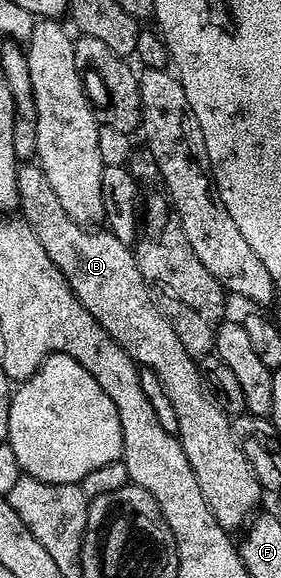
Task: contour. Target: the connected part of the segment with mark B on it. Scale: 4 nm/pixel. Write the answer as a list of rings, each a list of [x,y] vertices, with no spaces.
[[[38,164],[19,166],[19,210],[23,221],[29,224],[31,233],[37,236],[37,240],[41,240],[41,248],[49,252],[49,260],[53,260],[55,267],[65,276],[75,298],[81,300],[81,304],[97,320],[97,324],[101,324],[101,328],[105,328],[105,332],[109,332],[109,336],[113,336],[113,340],[117,340],[117,344],[127,350],[128,356],[136,364],[142,369],[152,370],[157,380],[165,384],[165,393],[169,395],[169,401],[177,412],[177,437],[181,448],[185,448],[185,456],[189,456],[189,468],[193,468],[193,476],[197,476],[197,488],[201,488],[201,496],[205,496],[217,524],[221,524],[223,530],[242,531],[260,509],[259,501],[265,497],[264,488],[233,436],[232,419],[217,404],[217,400],[213,400],[209,388],[205,388],[198,361],[189,352],[185,352],[185,344],[177,340],[173,324],[169,324],[159,303],[155,301],[150,286],[141,276],[132,247],[117,240],[117,236],[113,236],[106,228],[88,228],[72,220],[65,208],[61,208],[57,192],[53,192],[45,172]]]

